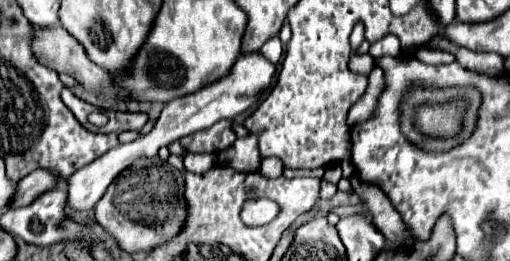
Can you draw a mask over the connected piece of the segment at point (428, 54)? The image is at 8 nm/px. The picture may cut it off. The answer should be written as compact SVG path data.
M419 47L415 51L415 57L423 63L433 63L433 65L441 65L441 63L453 63L455 57L451 53L445 51L437 51L437 49L427 49L427 47Z

